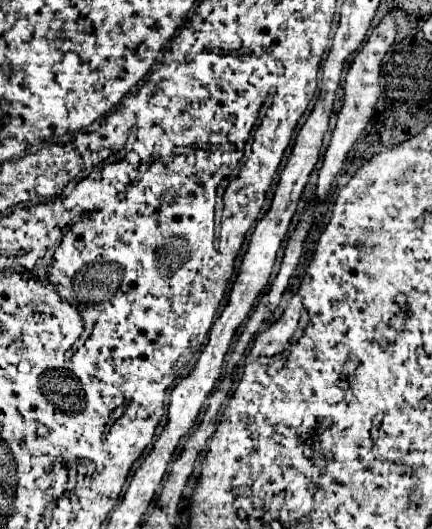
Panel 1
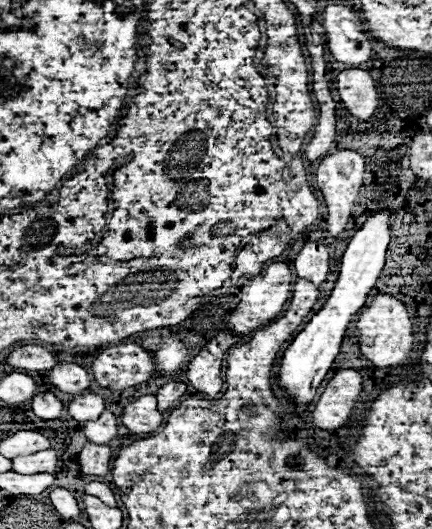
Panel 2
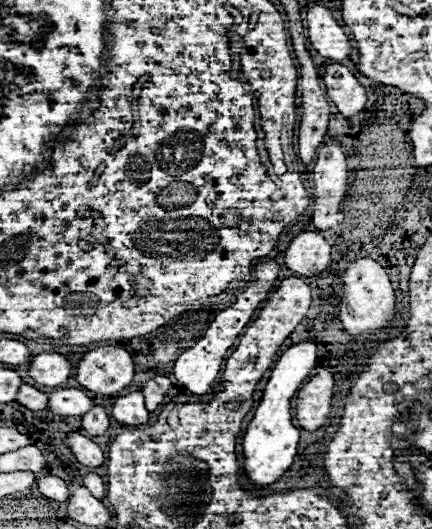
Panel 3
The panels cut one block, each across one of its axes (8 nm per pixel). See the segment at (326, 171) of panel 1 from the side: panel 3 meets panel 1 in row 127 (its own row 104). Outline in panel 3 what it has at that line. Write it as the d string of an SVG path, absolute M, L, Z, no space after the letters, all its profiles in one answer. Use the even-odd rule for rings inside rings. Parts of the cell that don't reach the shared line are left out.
M330 64L324 74L326 92L340 110L342 116L350 118L366 106L366 88L356 80L356 76L342 64Z

